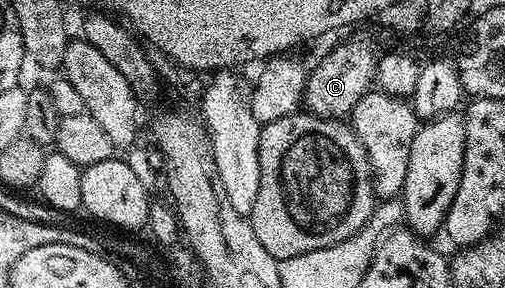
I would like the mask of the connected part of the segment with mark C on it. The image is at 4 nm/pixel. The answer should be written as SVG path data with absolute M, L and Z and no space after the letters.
M352 34L349 37L354 40L354 43L351 43L348 37L342 39L346 47L340 41L335 42L331 51L323 57L322 63L316 64L309 72L304 96L304 107L309 114L321 115L324 119L345 120L351 114L356 103L371 90L378 73L378 64L374 62L374 58L380 55L379 44L376 42L373 47L370 47L374 39L366 43L366 39L355 39Z

